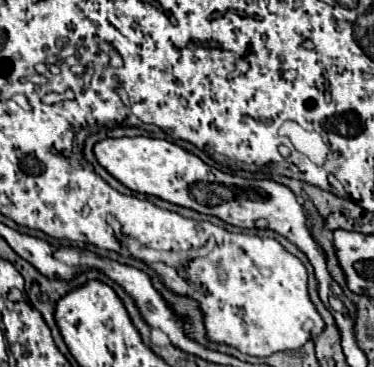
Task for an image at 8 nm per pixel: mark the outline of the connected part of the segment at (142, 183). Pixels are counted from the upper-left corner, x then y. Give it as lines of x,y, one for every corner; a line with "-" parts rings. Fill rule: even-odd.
121,137
121,139
105,139
95,145
95,157
97,161
125,187
137,191
155,195
163,201
169,201
173,205
189,207
205,215
215,215
221,221
241,227
241,229
253,229
255,219
265,219
267,227
283,237
287,237
291,243
295,243
313,263
315,277
319,281
319,295
325,307
331,309
333,297
339,297
347,303
347,297
343,297
343,291
339,285
331,285
331,275
327,269
325,251
319,247
319,243
313,239
311,225
307,223
307,213
303,205
297,201
295,193
271,179
241,179
229,173
219,171
217,167
211,167
203,163
197,155
181,149
179,145
165,141
165,139
153,139
153,137
-
237,185
249,185
251,189
263,189
267,193
267,199
227,199
225,191
237,187

